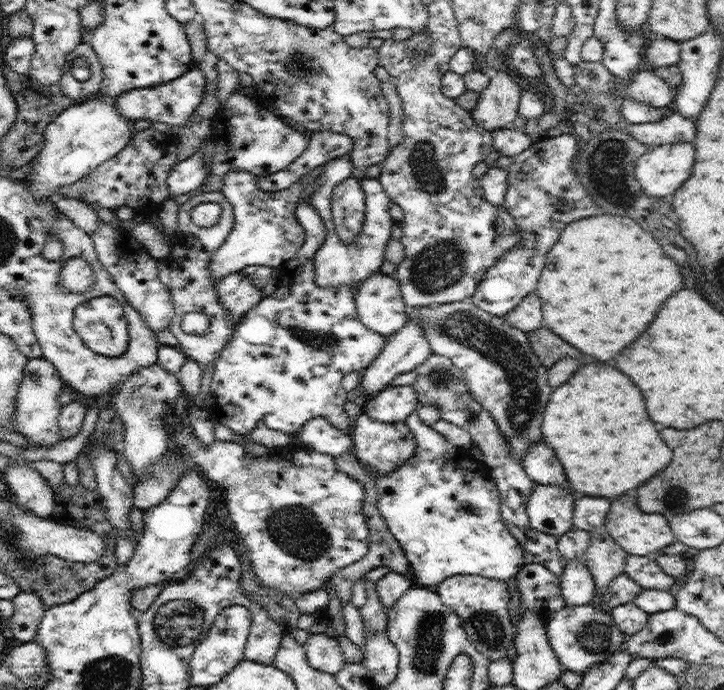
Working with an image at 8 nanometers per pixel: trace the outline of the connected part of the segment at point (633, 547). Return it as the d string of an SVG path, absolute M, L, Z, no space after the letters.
M622 494L612 502L610 512L606 514L606 522L603 525L627 554L652 557L660 553L662 548L670 546L677 540L668 526L668 520L662 514L644 514L636 504L636 496L630 496L630 494Z

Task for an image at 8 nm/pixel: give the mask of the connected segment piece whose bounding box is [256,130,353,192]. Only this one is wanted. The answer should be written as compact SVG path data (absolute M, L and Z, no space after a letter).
M326 130L310 132L306 150L284 170L258 178L258 188L264 192L284 190L317 166L323 166L346 153L351 154L353 141L345 135Z

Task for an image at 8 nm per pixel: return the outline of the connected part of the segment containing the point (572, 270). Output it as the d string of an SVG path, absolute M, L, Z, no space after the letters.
M610 214L592 215L567 224L548 252L541 274L536 292L542 298L546 326L584 354L592 354L602 362L616 358L620 350L634 342L656 318L662 304L682 288L678 264L664 254L656 238L632 218Z

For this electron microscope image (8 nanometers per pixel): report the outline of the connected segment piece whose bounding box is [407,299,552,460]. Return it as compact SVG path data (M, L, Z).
M470 299L408 308L407 322L410 320L418 320L422 324L422 332L426 341L430 343L433 354L448 358L454 366L463 371L465 386L472 394L473 400L494 418L510 445L512 457L522 460L532 444L538 438L542 438L542 414L552 394L552 388L548 386L549 370L535 356L527 333L512 326L505 316L499 317L478 308Z

